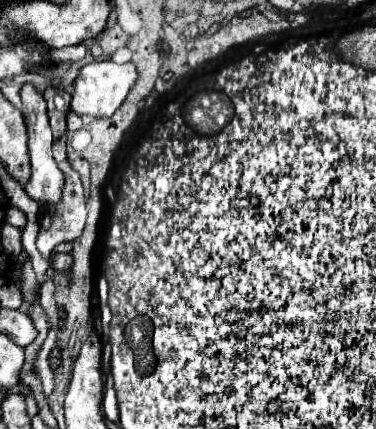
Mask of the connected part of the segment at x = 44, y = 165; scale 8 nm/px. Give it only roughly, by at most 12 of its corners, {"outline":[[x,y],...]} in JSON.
{"outline":[[20,91],[32,175],[24,191],[38,203],[58,203],[64,175],[52,157],[44,97]]}

